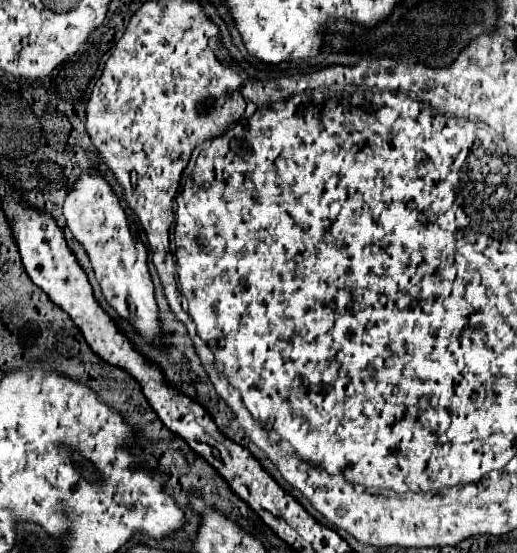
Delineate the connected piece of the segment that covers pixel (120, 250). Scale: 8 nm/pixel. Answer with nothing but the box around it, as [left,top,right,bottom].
[64,173,160,343]

